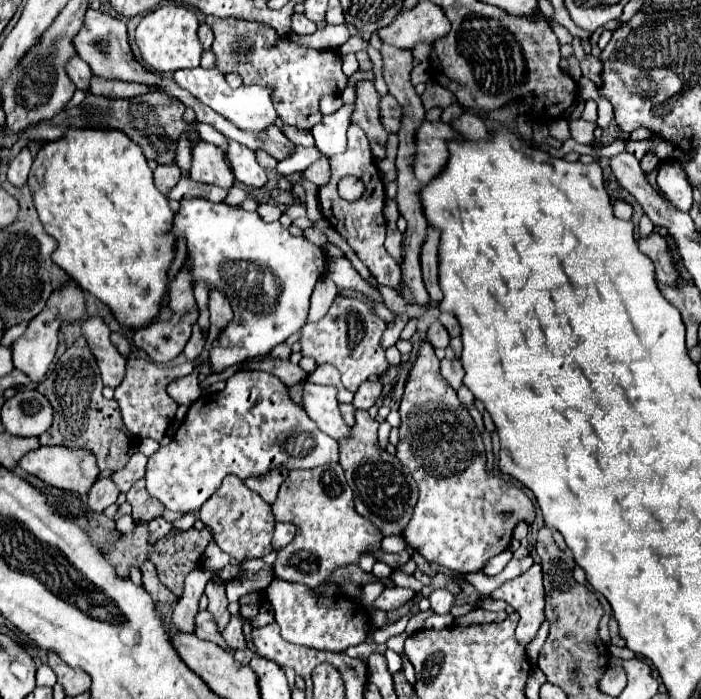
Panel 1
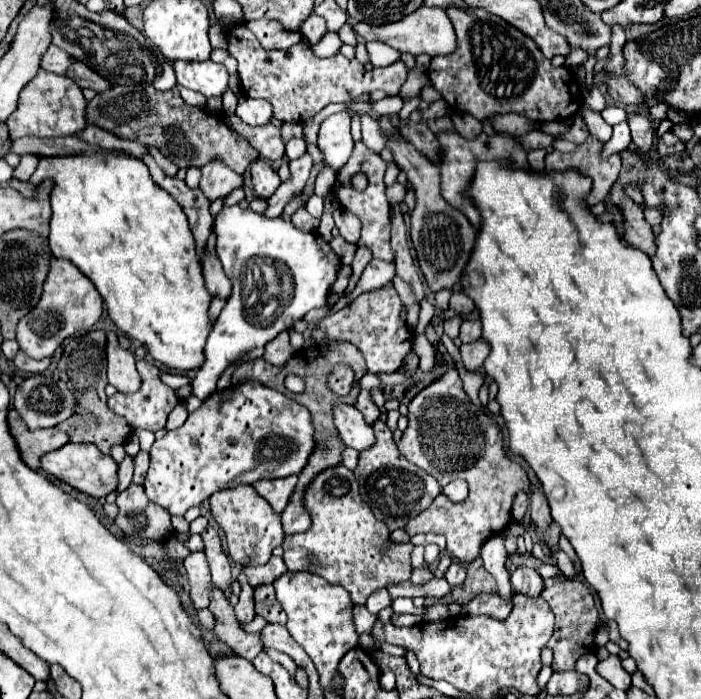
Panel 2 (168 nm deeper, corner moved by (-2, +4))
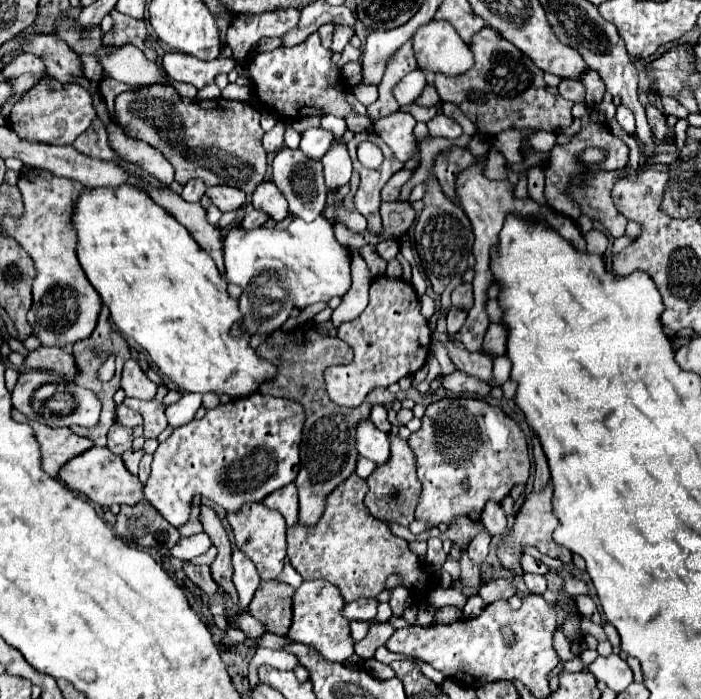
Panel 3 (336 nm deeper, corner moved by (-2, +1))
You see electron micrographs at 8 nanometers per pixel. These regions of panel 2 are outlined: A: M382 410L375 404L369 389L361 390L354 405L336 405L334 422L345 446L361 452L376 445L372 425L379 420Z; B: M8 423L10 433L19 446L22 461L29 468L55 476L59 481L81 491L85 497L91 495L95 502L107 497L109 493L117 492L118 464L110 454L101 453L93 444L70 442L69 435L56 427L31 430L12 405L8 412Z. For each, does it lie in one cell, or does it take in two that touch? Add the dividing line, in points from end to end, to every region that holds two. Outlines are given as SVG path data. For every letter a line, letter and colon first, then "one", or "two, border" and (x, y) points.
A: two, border (353, 406), (360, 411), (371, 425)
B: two, border (69, 442), (47, 452), (40, 459), (40, 470)

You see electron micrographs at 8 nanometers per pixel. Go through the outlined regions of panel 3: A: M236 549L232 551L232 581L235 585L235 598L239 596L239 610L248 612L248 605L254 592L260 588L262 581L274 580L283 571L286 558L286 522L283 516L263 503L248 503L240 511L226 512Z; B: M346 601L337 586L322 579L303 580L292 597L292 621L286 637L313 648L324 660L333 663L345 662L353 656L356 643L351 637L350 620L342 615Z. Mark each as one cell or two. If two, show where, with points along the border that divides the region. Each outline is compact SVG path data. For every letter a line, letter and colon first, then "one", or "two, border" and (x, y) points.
A: two, border (236, 549), (240, 550), (252, 563), (261, 581)
B: one

